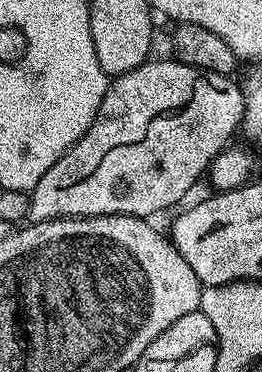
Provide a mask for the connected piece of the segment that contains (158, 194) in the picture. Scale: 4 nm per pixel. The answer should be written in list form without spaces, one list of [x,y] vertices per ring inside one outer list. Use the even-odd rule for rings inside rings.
[[[148,60],[142,62],[133,72],[125,72],[110,79],[101,106],[97,109],[96,118],[92,126],[74,143],[59,160],[39,180],[36,186],[29,192],[31,203],[27,218],[31,222],[48,222],[51,218],[92,218],[93,216],[109,216],[110,214],[124,214],[134,218],[150,219],[151,214],[159,214],[170,206],[178,207],[183,197],[195,186],[199,177],[208,173],[211,161],[226,150],[231,138],[240,129],[243,121],[243,88],[234,77],[226,74],[218,74],[212,70],[202,70],[196,66],[186,66],[174,60],[168,62],[155,62]]]

